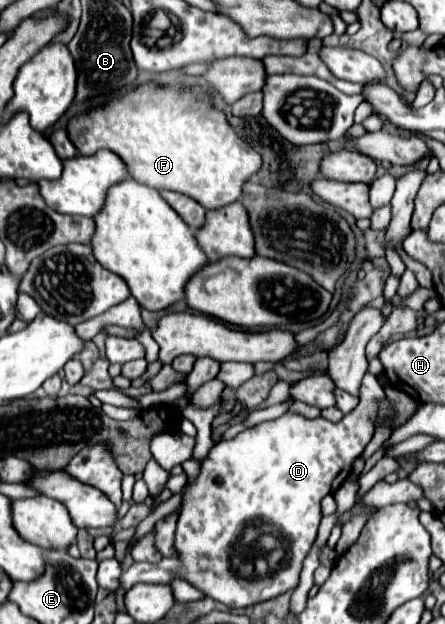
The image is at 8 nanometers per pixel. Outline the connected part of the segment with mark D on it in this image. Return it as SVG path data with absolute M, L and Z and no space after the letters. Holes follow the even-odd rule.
M365 374L359 406L351 414L343 416L339 424L323 418L309 420L301 414L287 412L275 420L247 428L231 440L215 444L209 450L207 458L201 462L197 478L187 478L187 484L183 488L181 514L177 520L173 544L177 556L163 558L159 564L135 562L121 574L121 586L129 590L141 580L159 580L161 584L169 584L173 578L183 578L205 596L219 600L229 608L247 608L251 604L271 600L297 586L303 560L317 538L317 528L323 516L319 502L323 496L333 494L349 476L353 460L365 450L375 432L375 416L379 410L379 402L383 400L385 392L379 386L377 378L373 374ZM267 556L269 562L263 564L267 564L269 576L257 578L255 564Z

